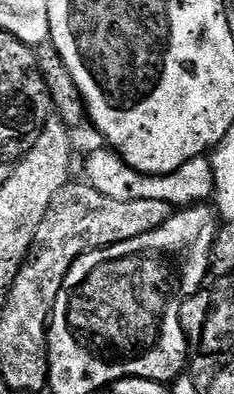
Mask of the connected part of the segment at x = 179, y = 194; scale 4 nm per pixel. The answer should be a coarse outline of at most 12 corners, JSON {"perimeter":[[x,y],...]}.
{"perimeter":[[103,147],[88,157],[87,184],[119,201],[204,203],[216,181],[207,156],[175,173],[136,172]]}

